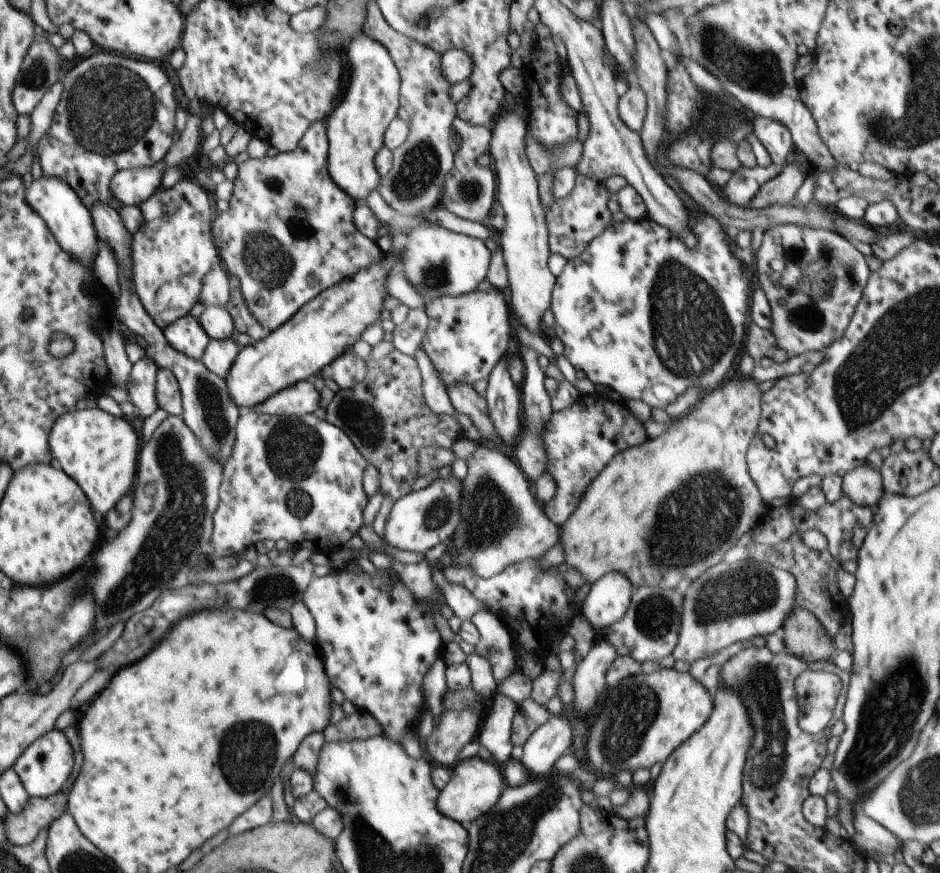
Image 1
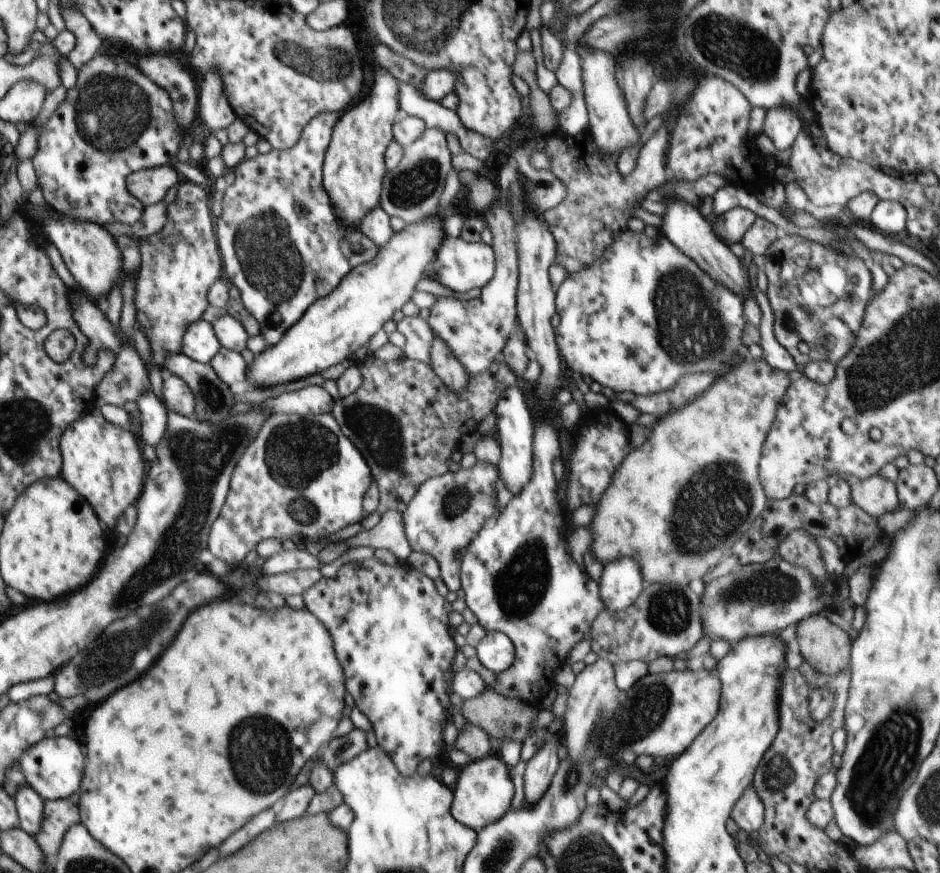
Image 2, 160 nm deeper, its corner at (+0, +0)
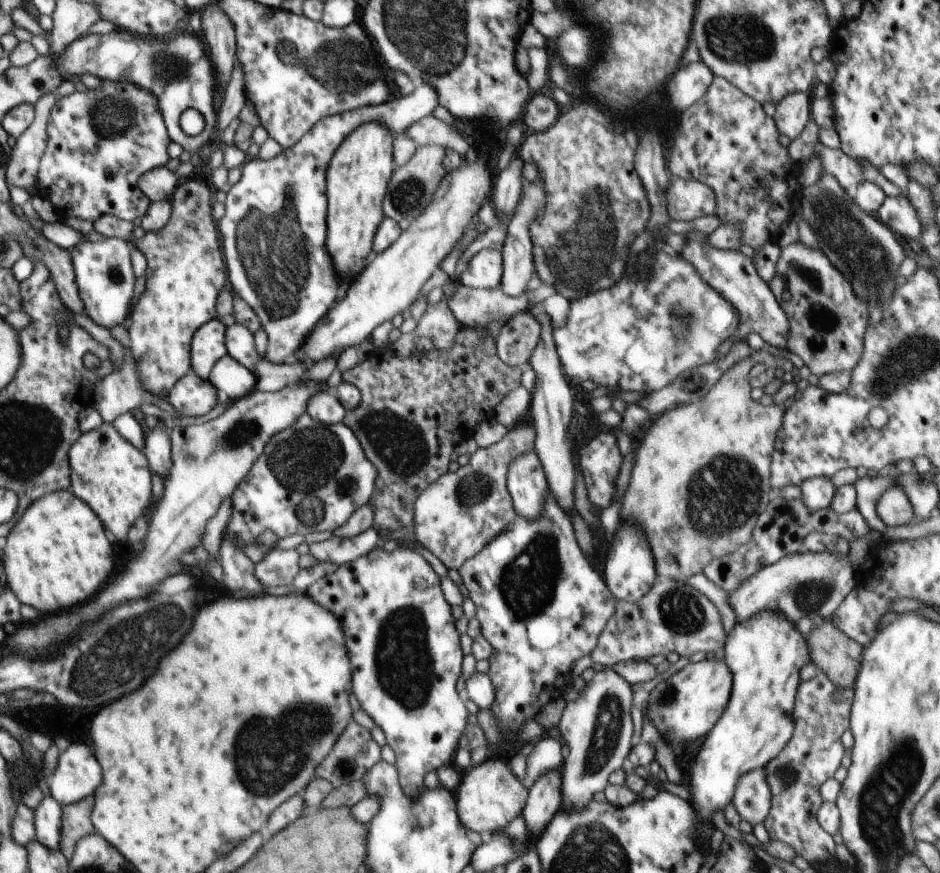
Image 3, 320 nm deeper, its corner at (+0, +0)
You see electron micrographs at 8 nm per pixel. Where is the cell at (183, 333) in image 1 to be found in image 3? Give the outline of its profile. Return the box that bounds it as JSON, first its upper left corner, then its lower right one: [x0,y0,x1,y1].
[191,318,227,381]

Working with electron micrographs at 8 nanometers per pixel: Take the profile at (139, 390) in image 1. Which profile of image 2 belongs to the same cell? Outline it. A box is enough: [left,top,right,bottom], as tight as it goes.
[136,391,167,446]

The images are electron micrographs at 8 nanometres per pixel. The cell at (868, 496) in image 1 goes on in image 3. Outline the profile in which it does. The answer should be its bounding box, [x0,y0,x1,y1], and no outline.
[877,484,917,526]

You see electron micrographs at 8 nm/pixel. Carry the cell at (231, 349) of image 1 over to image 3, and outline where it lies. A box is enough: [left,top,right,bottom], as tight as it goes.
[209,355,255,402]

